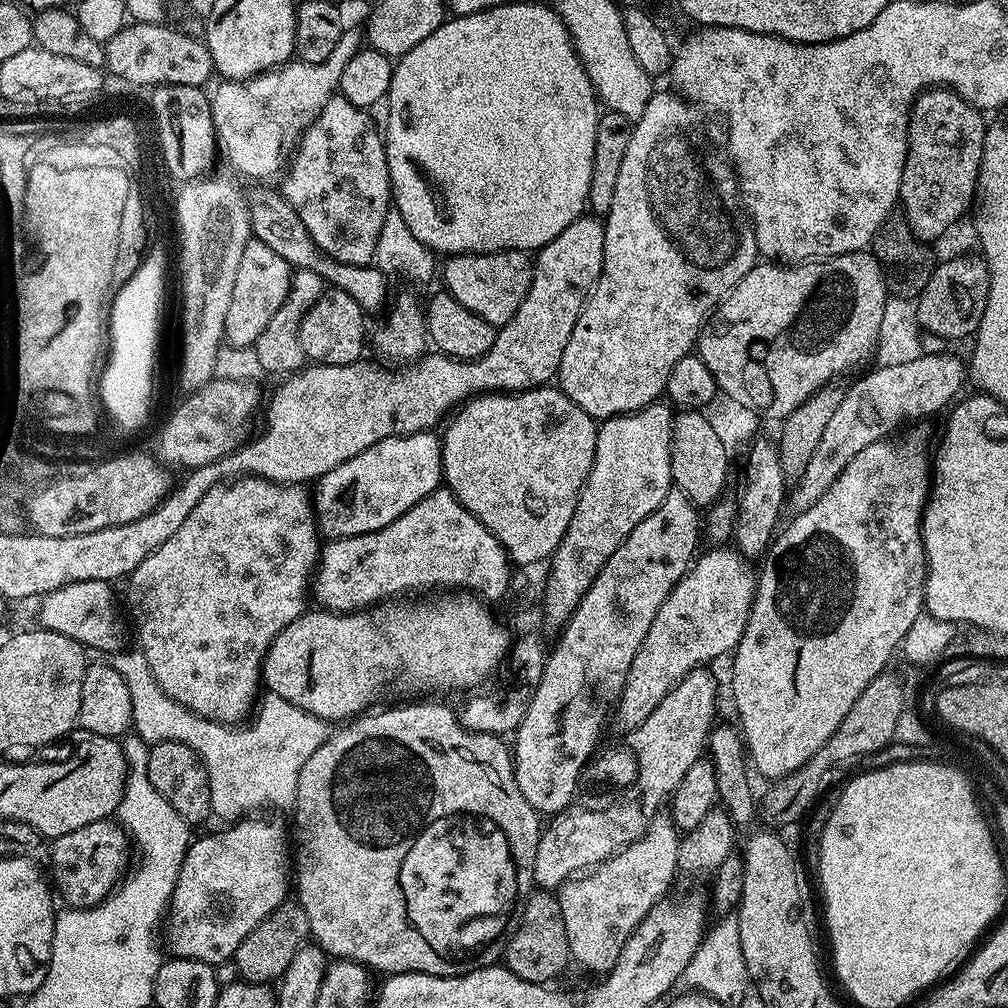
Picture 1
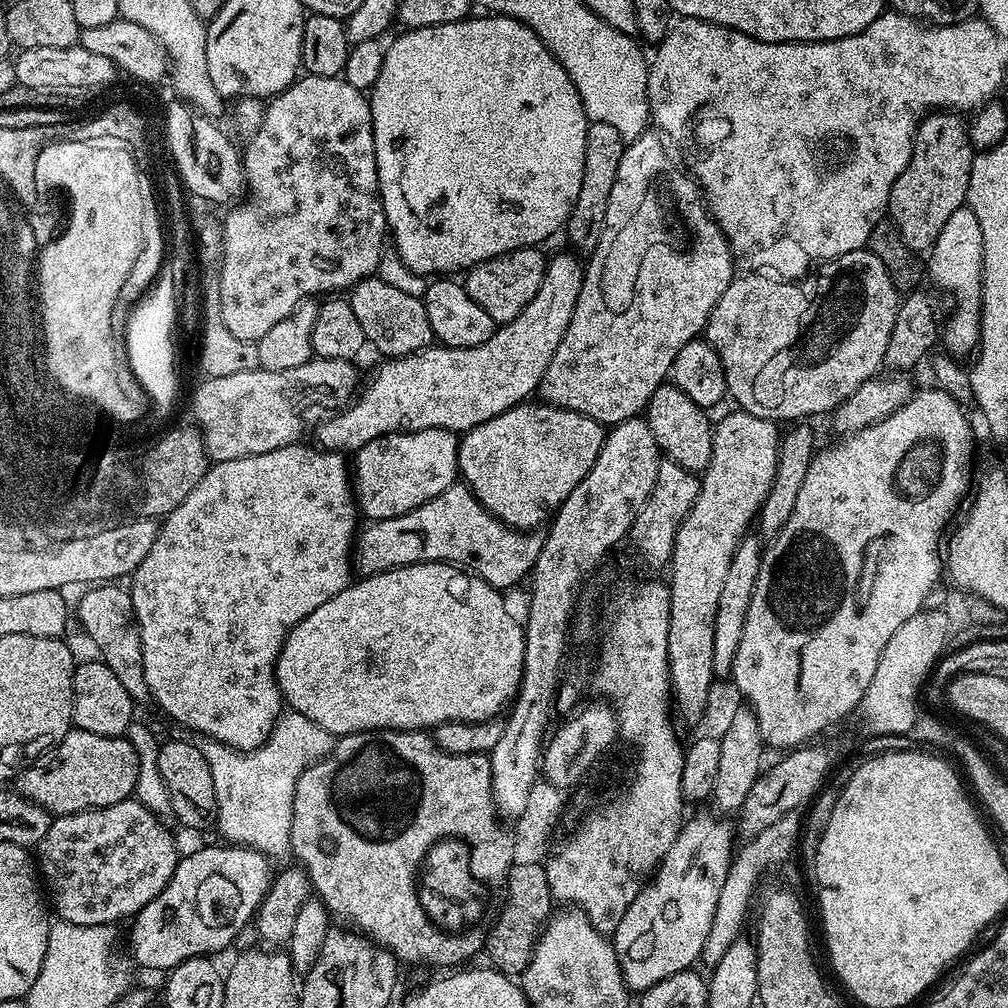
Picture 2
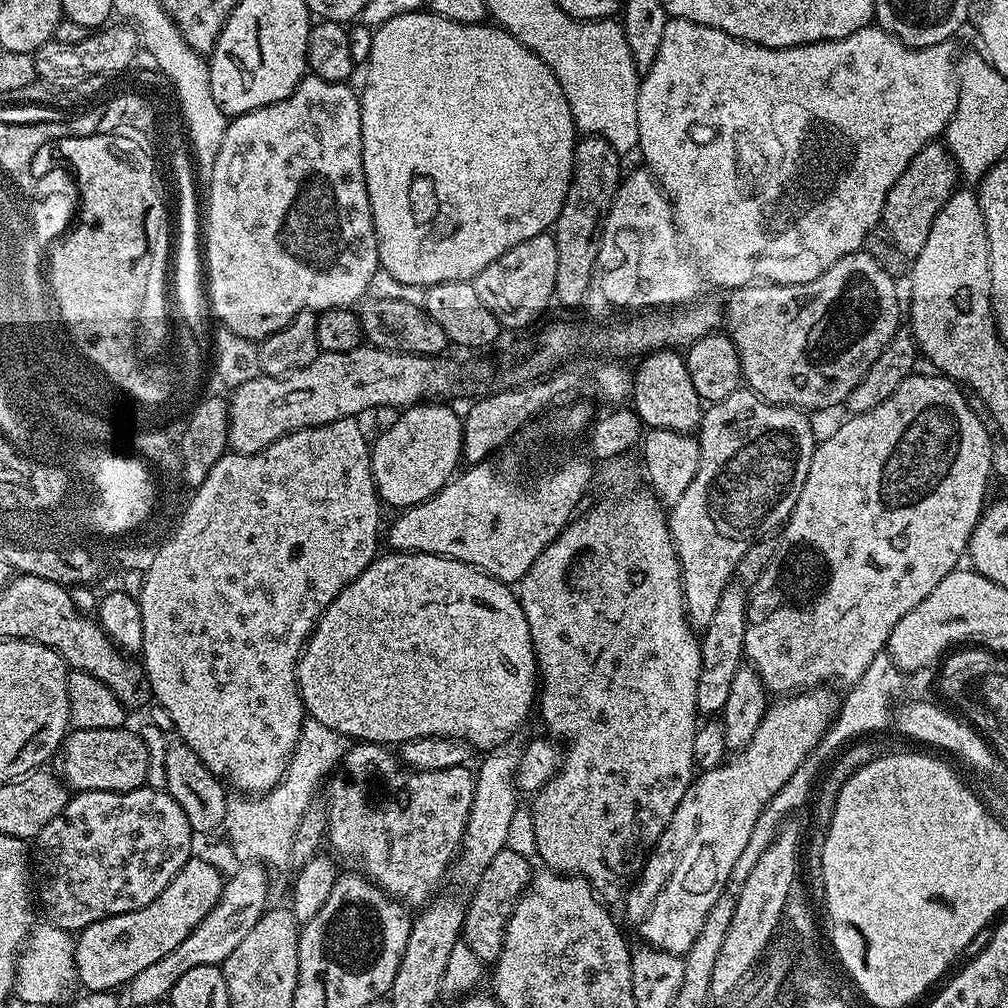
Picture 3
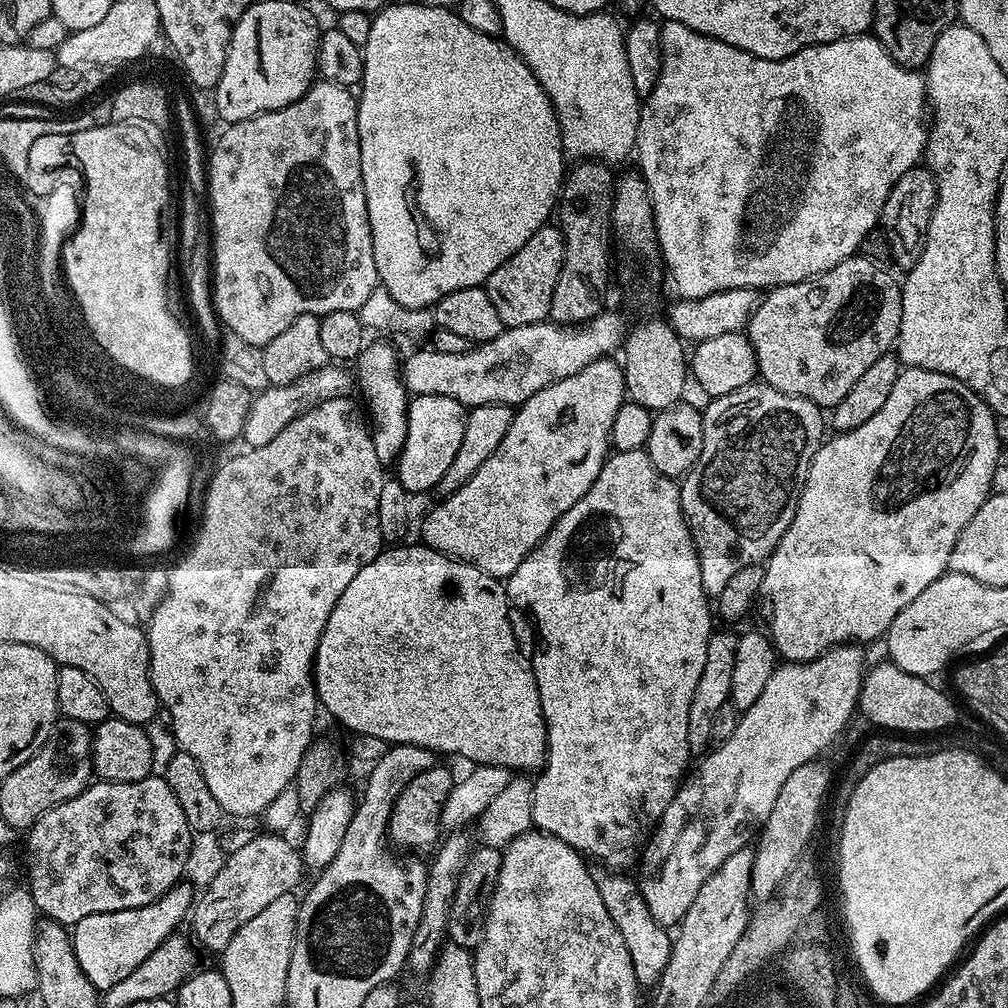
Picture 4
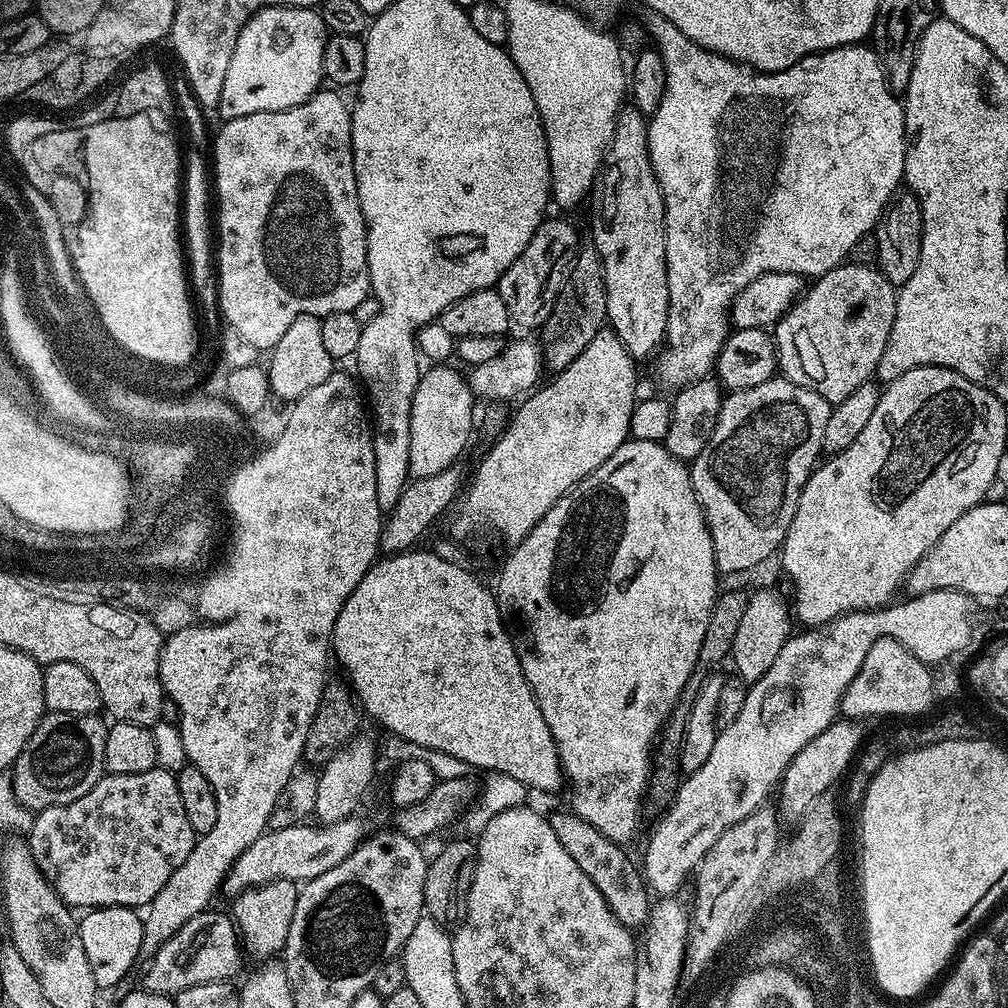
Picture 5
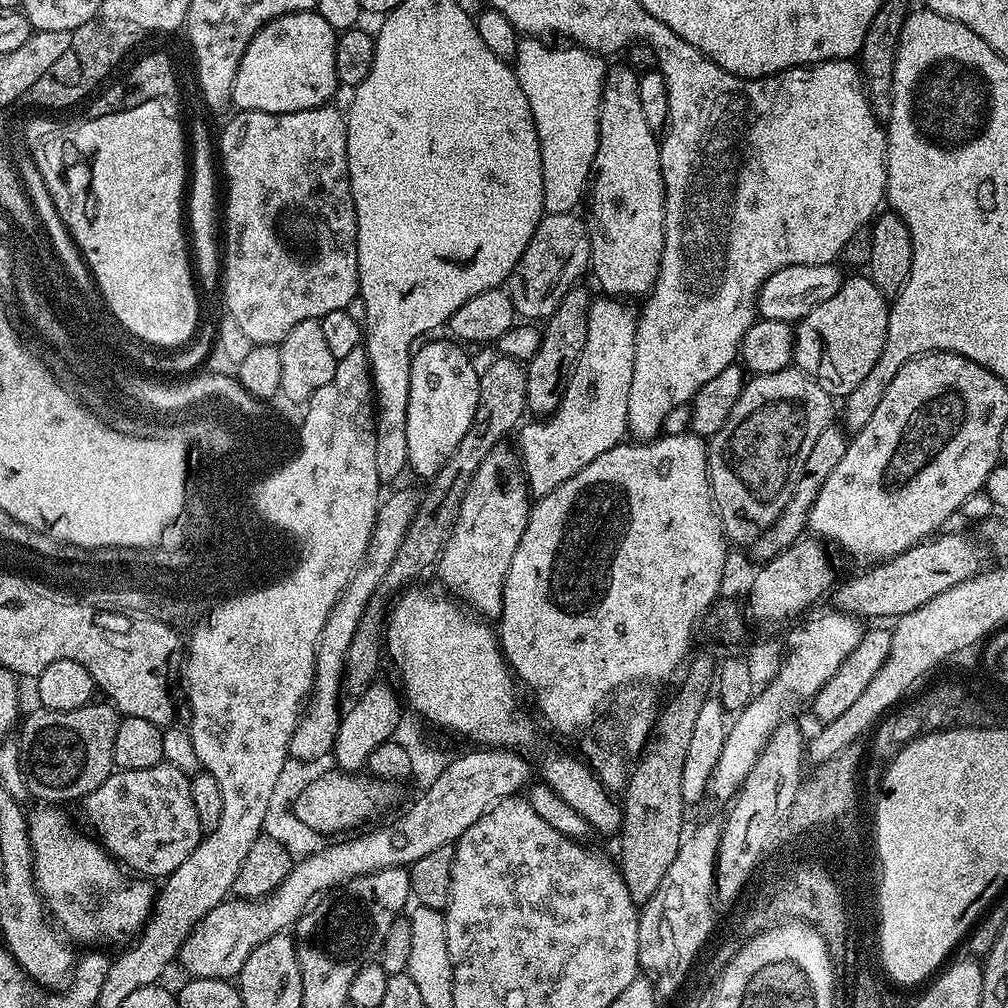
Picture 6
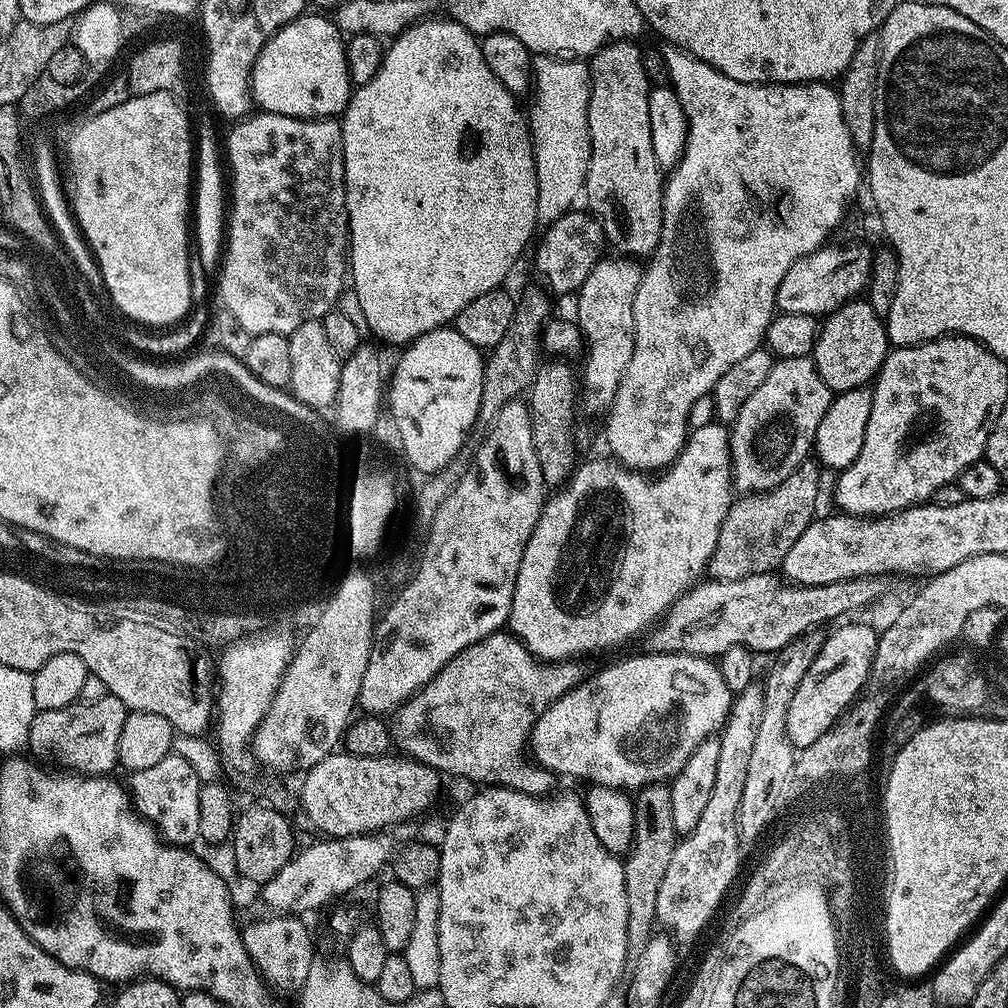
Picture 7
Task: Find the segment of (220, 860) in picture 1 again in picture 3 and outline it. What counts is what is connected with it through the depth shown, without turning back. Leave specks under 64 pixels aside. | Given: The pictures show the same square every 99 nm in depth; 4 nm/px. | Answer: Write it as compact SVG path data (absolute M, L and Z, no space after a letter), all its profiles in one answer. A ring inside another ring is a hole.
M193 858L186 862L186 866L182 866L182 870L178 870L178 874L174 874L170 886L166 886L166 890L162 890L162 894L154 898L150 906L142 910L123 912L117 916L102 916L90 926L79 929L74 940L76 975L79 983L81 985L84 983L83 987L89 992L111 992L123 988L130 982L130 978L134 978L134 974L142 974L146 966L154 966L154 962L166 958L166 954L170 954L174 946L186 942L189 934L210 914L210 910L214 910L224 889L224 882L225 877L220 876L219 870L210 861Z

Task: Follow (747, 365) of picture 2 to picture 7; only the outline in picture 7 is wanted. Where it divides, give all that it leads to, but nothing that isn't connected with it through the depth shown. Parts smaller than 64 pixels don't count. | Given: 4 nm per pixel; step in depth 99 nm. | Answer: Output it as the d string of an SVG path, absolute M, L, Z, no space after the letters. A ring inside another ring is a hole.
M853 298L842 307L823 317L816 334L816 345L811 358L816 364L822 382L839 394L846 390L865 387L880 371L884 357L888 355L888 329L885 321L868 304L867 299Z

